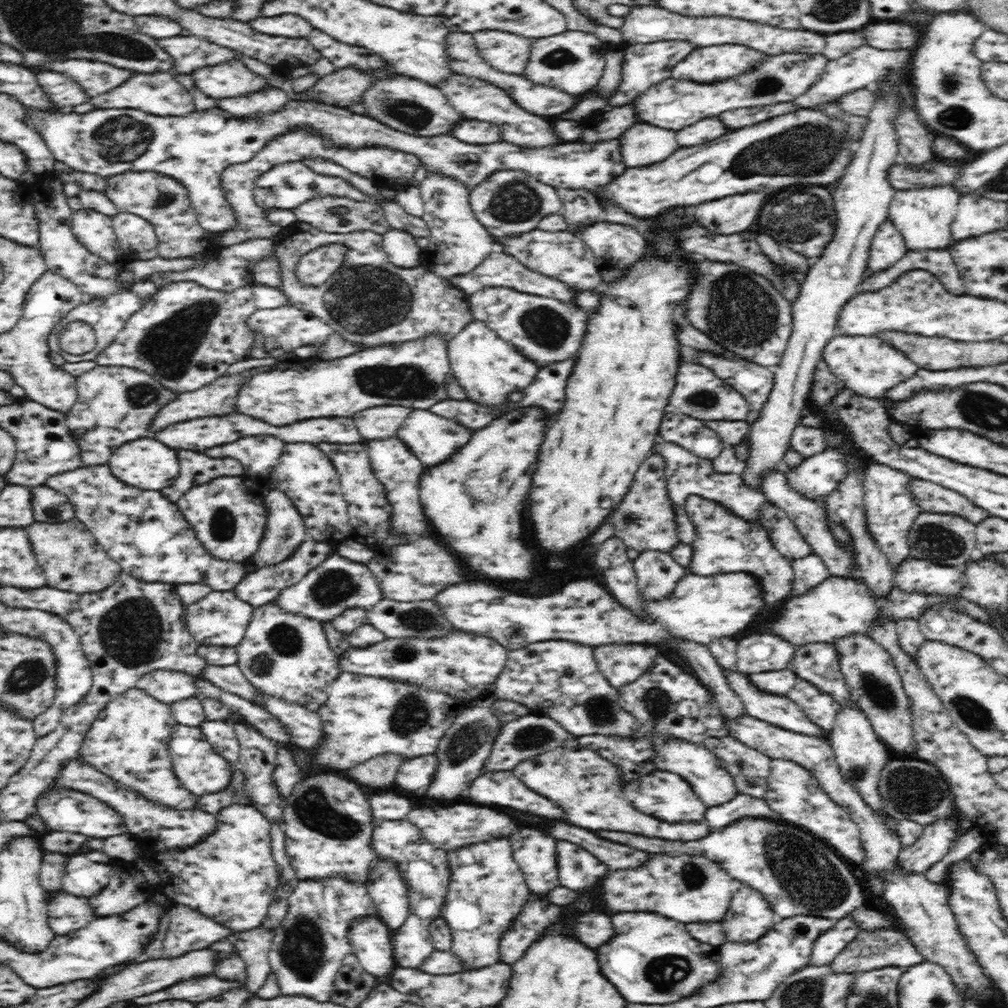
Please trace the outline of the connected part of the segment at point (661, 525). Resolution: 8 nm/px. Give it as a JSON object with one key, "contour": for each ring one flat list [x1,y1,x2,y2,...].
{"contour":[[652,454,648,460,644,460,636,472,628,495,622,500,618,510,614,510,614,514,608,516,608,522,612,522,614,526,613,535,622,539,626,548,636,549,640,553,645,550,668,552,681,543,678,539,676,513,668,493,664,470,666,461,660,454]]}

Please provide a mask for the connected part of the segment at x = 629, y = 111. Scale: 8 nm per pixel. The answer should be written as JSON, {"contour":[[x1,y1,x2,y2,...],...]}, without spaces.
{"contour":[[626,104,620,108,612,108,602,116,602,122,598,126,584,128,584,134,578,138,580,143,597,143,600,140,612,140,618,138,622,132,626,132,630,126,638,122,634,104]]}

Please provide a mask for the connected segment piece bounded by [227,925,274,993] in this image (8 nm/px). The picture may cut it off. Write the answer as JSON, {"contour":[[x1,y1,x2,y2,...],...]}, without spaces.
{"contour":[[264,925,249,931,234,932,227,938,247,965,244,989,250,992,256,993,271,973,268,951,273,938,274,930]]}

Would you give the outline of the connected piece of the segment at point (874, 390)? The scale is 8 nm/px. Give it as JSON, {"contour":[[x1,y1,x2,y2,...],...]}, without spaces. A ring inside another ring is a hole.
{"contour":[[837,334,830,340,824,348,823,360,828,364,833,374,843,381,844,387,858,393,860,396,866,396,872,399,878,399,880,396,890,392,896,384,912,378,919,368,914,362,910,361,904,353,884,342,877,335,874,336,848,336]]}

